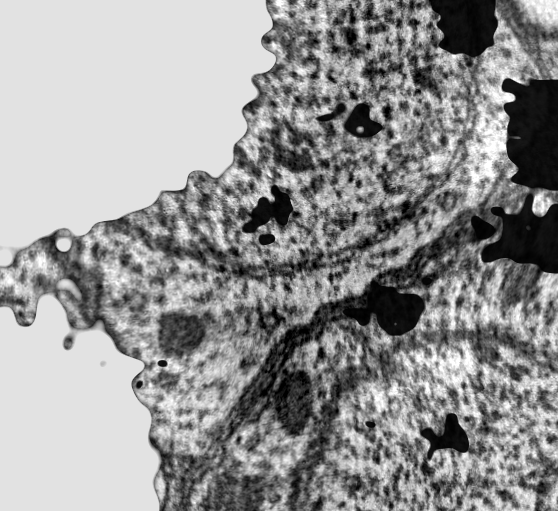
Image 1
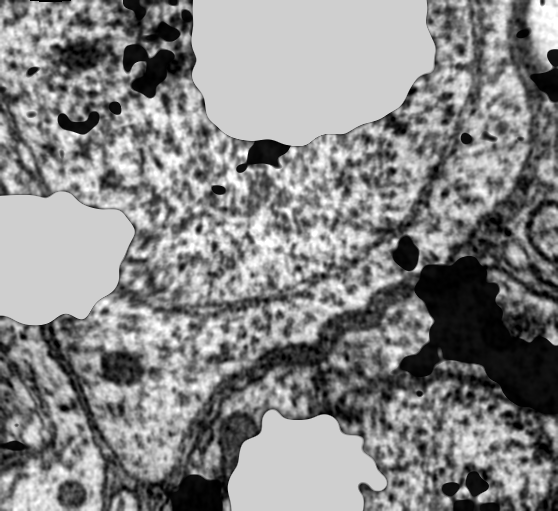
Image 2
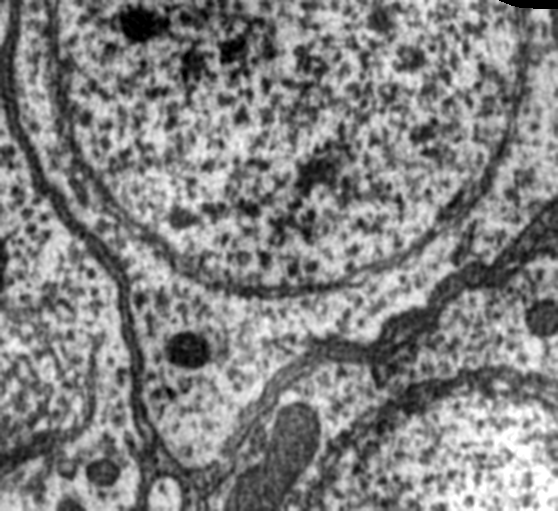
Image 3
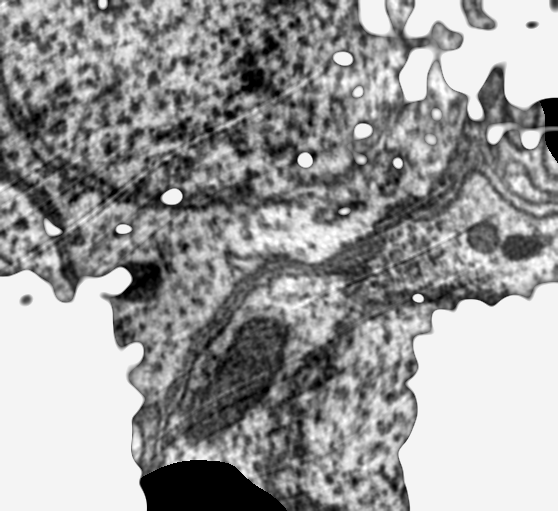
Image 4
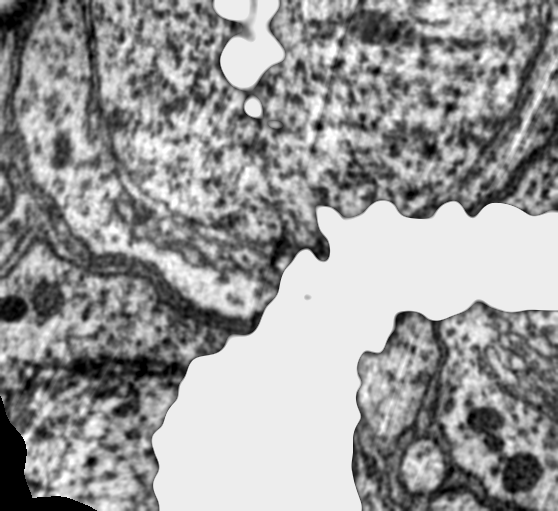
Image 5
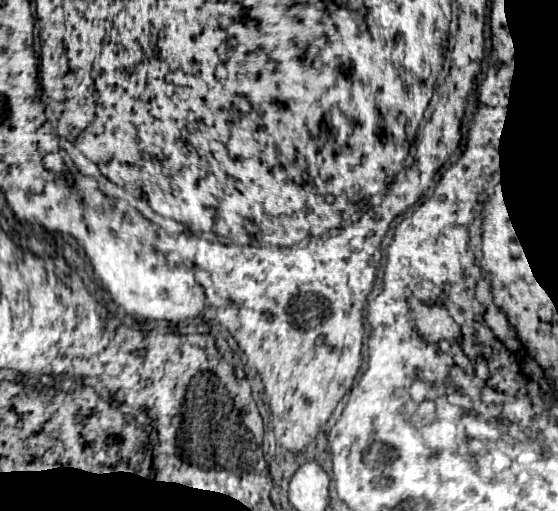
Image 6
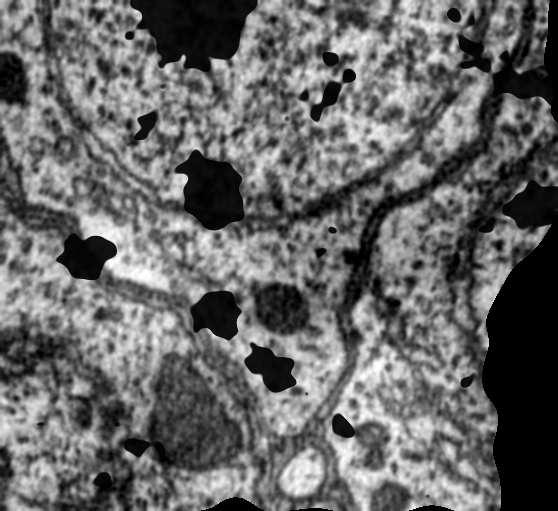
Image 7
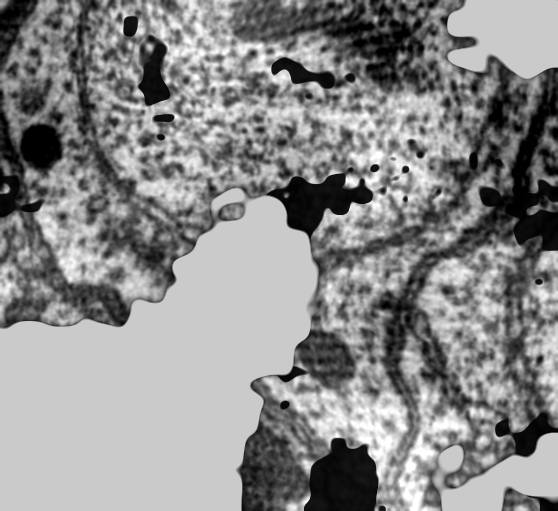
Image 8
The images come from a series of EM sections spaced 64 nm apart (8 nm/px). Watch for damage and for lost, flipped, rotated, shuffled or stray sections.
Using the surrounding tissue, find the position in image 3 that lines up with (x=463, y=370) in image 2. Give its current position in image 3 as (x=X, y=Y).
(x=511, y=358)

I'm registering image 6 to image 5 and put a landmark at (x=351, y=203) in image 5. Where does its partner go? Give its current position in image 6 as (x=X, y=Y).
(x=289, y=204)

